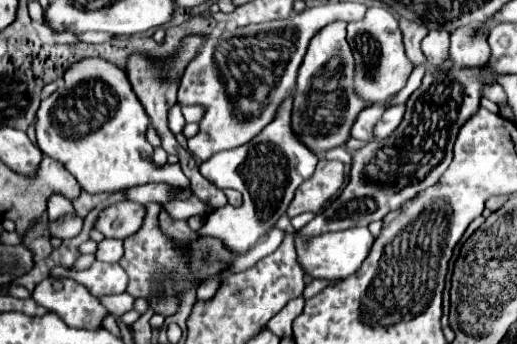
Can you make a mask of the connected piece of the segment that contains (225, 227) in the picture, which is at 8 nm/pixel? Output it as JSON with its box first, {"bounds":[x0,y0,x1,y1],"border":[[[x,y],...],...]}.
{"bounds":[197,99,317,255],"border":[[[291,99],[281,105],[281,113],[277,113],[275,121],[267,125],[265,131],[261,131],[253,141],[221,151],[199,165],[201,173],[207,179],[215,181],[239,181],[239,191],[243,193],[241,207],[225,205],[223,209],[215,209],[205,217],[205,225],[197,231],[201,237],[215,237],[221,239],[225,249],[229,249],[235,255],[247,253],[265,233],[269,233],[281,215],[285,215],[295,191],[299,185],[307,179],[311,179],[317,155],[309,153],[305,145],[293,137],[293,131],[289,129],[289,117],[291,117]]]}

